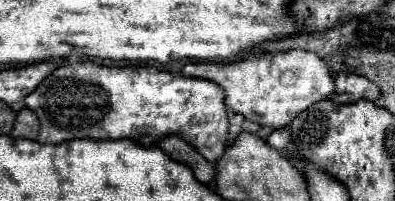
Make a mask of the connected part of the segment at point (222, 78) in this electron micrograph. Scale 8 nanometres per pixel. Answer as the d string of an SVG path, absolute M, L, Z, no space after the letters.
M300 49L246 55L228 63L186 63L182 73L220 85L224 89L224 103L228 109L274 129L290 125L298 113L322 99L328 99L334 91L332 73L326 63L316 53Z

